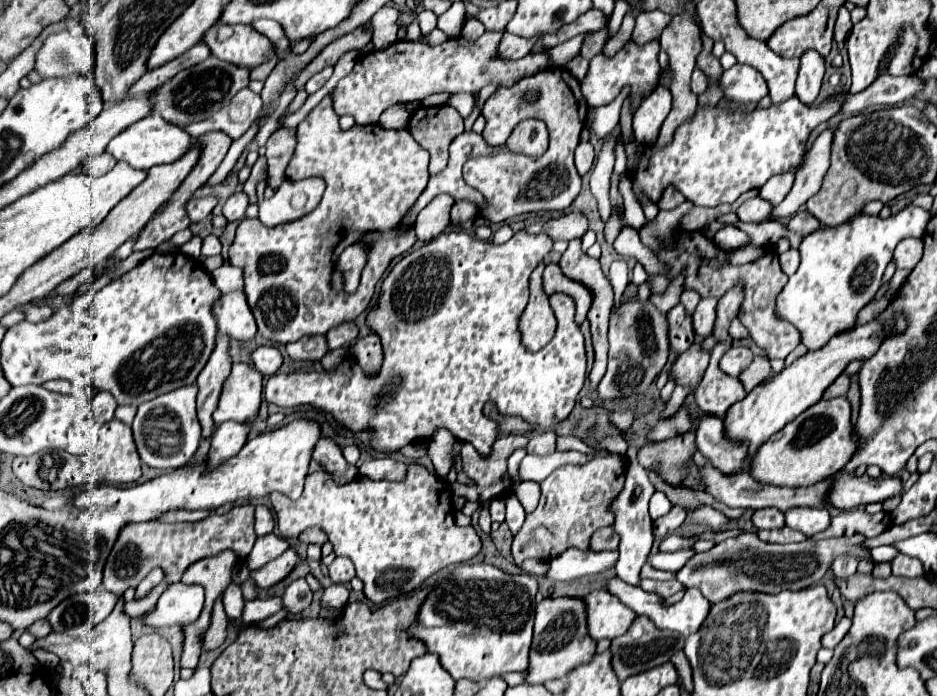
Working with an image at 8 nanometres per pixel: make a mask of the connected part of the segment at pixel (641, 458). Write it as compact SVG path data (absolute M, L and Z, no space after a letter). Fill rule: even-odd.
M692 431L684 433L682 437L672 437L662 443L644 445L638 449L638 463L654 469L654 463L662 465L662 477L670 485L680 485L684 479L684 467L688 465L688 459L696 451L696 445L692 441Z

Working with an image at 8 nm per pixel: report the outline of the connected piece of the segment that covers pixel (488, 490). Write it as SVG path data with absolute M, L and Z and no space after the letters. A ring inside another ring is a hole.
M500 435L500 437L494 441L494 445L492 445L490 455L480 455L480 453L474 449L472 443L464 443L462 449L460 449L460 455L462 455L464 471L468 473L471 481L469 484L463 484L468 485L469 488L465 492L462 492L459 497L465 497L468 501L483 502L494 499L494 497L504 497L508 491L512 491L512 481L510 481L510 477L508 477L508 473L506 473L506 461L508 461L508 457L510 457L518 447L526 447L526 445L528 445L528 437L524 437L524 435Z

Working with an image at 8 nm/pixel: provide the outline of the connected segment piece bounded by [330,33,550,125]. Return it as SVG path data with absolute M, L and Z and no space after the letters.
M484 33L476 43L466 41L464 37L456 37L436 47L412 41L396 41L388 49L366 53L358 59L354 71L342 77L330 91L334 109L338 115L352 115L356 125L372 125L378 121L384 109L400 101L422 101L428 95L442 91L474 95L492 83L498 87L510 87L522 77L550 67L544 53L528 53L516 61L500 59L496 53L500 37L502 33Z

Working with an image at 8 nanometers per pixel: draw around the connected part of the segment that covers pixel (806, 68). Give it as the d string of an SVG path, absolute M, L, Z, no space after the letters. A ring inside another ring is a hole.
M806 49L800 55L800 69L796 79L796 95L802 103L812 105L818 97L826 71L826 59L816 49Z

